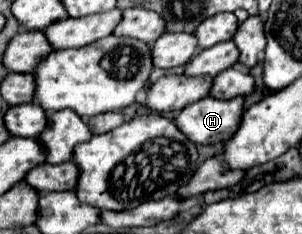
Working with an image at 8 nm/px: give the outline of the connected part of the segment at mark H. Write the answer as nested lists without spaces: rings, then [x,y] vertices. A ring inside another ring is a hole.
[[[207,96],[195,104],[189,104],[175,122],[179,130],[197,144],[227,142],[241,124],[243,104],[243,96],[231,100],[215,100],[213,96]]]

